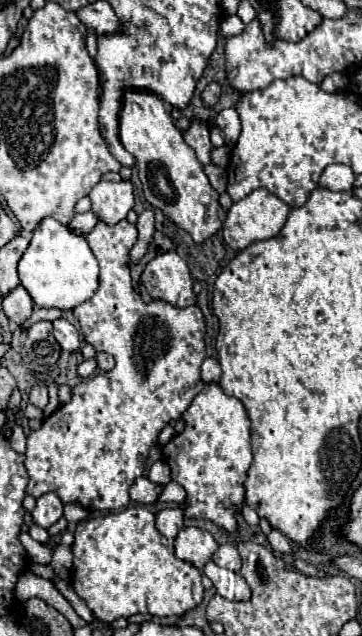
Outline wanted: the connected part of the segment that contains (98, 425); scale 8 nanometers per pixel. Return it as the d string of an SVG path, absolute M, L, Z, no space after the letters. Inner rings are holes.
M126 219L118 221L116 225L98 221L96 227L86 235L90 249L100 263L100 287L88 301L74 307L72 313L80 321L84 339L96 351L114 355L116 367L76 385L70 403L56 409L48 419L44 419L38 431L28 435L26 469L30 481L26 493L34 495L36 499L52 491L60 497L62 503L78 503L86 511L124 509L130 503L130 485L144 473L144 461L148 457L150 445L156 441L162 427L170 423L170 419L180 419L190 401L204 387L200 377L200 365L206 359L204 315L196 305L180 309L166 301L142 301L140 293L132 287L130 275L130 249L134 247L136 239L138 229Z

